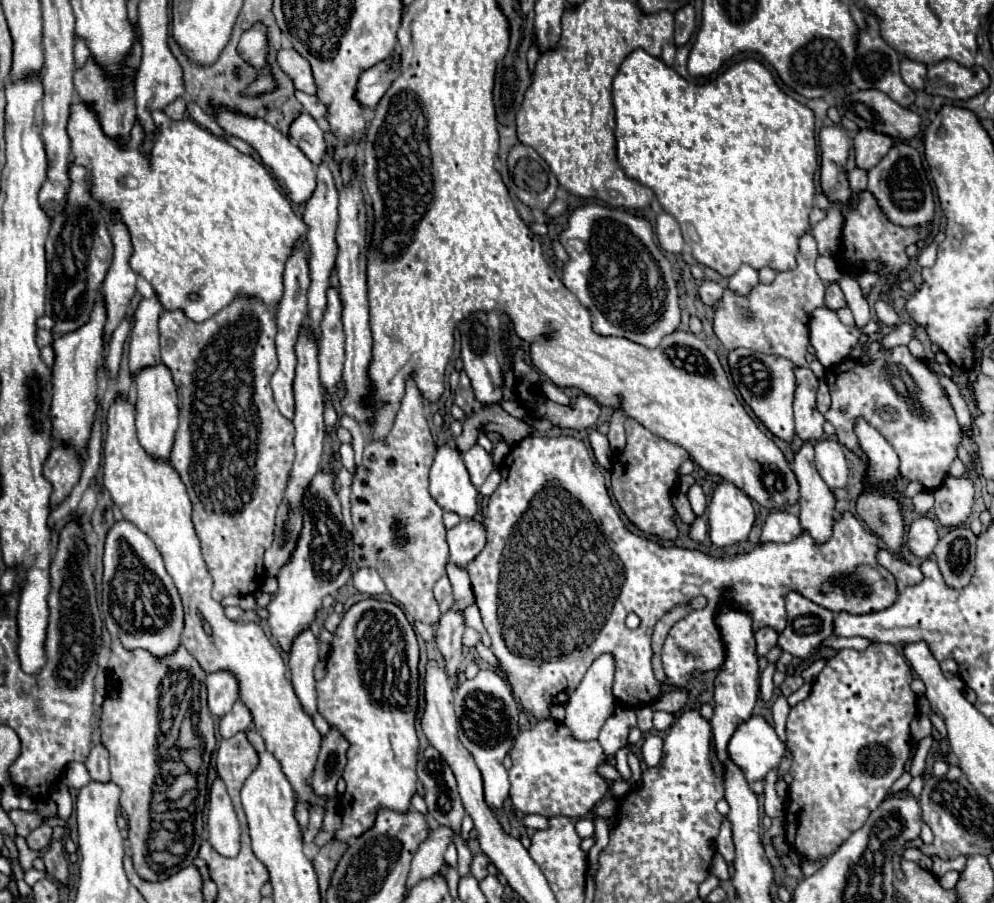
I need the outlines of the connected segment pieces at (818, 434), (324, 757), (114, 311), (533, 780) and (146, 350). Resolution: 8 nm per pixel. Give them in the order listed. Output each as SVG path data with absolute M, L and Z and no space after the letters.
M795 368L797 388L795 388L795 400L793 400L793 412L795 412L795 434L801 440L817 442L823 438L823 422L825 418L815 408L815 394L817 394L817 376L805 368Z
M331 728L329 734L323 738L319 762L311 778L311 788L315 790L315 794L323 798L335 796L335 784L341 778L343 768L347 764L347 748L349 744L345 736L337 728Z
M111 224L109 232L111 232L115 252L113 252L111 268L101 284L101 292L103 292L105 308L107 308L105 336L111 336L117 324L123 320L127 306L135 294L135 280L137 280L137 274L129 266L129 256L133 248L131 248L127 228L123 224Z
M553 718L539 720L533 728L523 730L517 736L509 754L511 754L511 760L513 760L513 768L509 770L511 802L523 814L541 814L545 818L559 816L559 814L567 816L567 818L587 816L593 810L593 806L599 804L605 798L605 794L609 790L607 780L599 774L599 766L609 762L601 744L597 740L589 740L589 742L575 740L571 736L571 730L563 722L555 722Z
M155 296L143 298L135 312L135 324L131 330L131 342L129 342L129 368L131 374L145 366L153 366L161 362L159 356L159 316L163 312L163 306Z

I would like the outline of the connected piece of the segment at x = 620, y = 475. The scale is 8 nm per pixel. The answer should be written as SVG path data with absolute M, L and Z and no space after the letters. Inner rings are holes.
M631 418L625 420L625 436L627 436L627 444L611 466L613 496L633 526L661 540L675 542L679 530L675 524L677 512L671 502L671 492L679 480L677 470L685 460L689 460L689 454L681 446L651 434L647 428L643 428L637 420ZM619 462L623 464L621 470L619 470Z

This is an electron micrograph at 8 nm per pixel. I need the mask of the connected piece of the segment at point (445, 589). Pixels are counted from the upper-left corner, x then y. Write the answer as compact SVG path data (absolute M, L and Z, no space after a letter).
M441 576L435 584L435 600L439 602L439 610L447 612L449 606L453 604L453 594L451 594L451 584L447 576Z

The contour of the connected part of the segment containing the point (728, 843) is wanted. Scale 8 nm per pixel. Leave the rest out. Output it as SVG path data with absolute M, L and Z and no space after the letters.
M725 818L717 836L717 850L719 854L731 864L735 858L735 844L733 844L733 836L731 836L731 822Z

